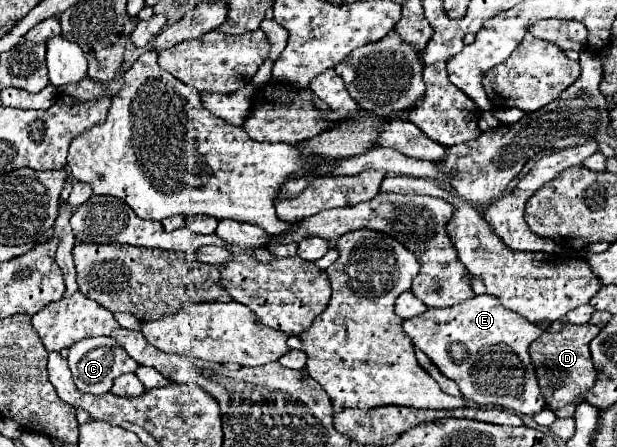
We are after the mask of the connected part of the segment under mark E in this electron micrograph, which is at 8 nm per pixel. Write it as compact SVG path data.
M479 294L449 308L427 308L421 316L403 320L403 332L447 378L457 382L467 400L503 406L525 416L535 416L545 408L529 356L529 344L543 334L543 328L503 308L495 296Z

